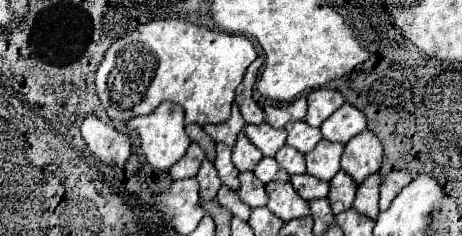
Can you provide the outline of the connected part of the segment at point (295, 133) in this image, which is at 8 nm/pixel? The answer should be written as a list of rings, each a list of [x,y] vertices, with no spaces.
[[[290,121],[290,123],[286,123],[286,131],[288,131],[286,143],[292,145],[294,149],[298,149],[300,153],[312,151],[318,145],[318,141],[322,139],[320,129],[310,127],[306,121]]]

